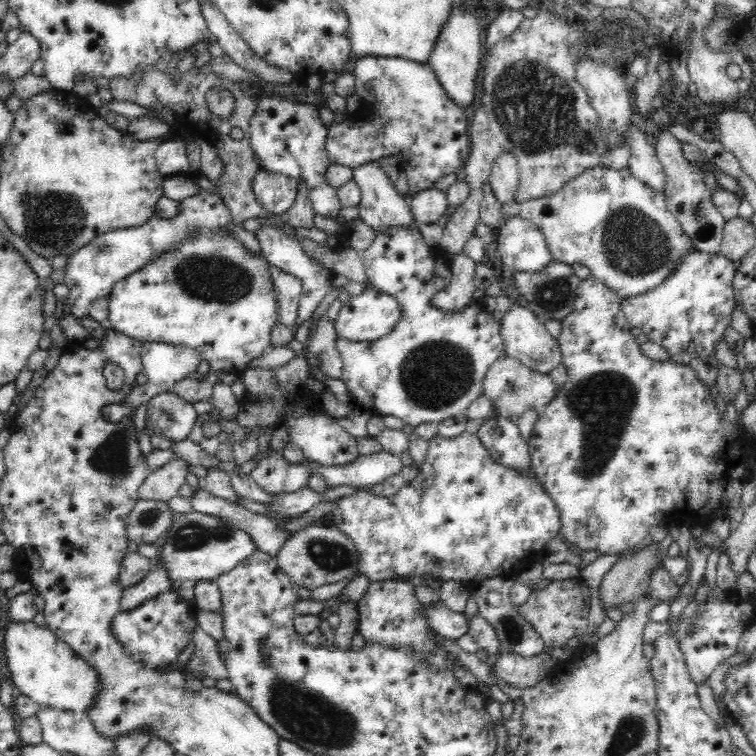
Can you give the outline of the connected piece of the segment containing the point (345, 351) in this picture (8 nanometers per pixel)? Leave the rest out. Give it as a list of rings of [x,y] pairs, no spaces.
[[[419,227],[386,229],[376,233],[372,244],[359,254],[373,290],[392,296],[398,301],[402,316],[396,326],[375,341],[352,342],[337,340],[335,345],[343,358],[341,380],[350,389],[356,406],[373,410],[381,416],[395,416],[411,427],[436,423],[450,417],[461,417],[468,406],[483,394],[483,382],[488,369],[500,357],[506,357],[505,344],[500,334],[501,324],[485,308],[483,299],[470,300],[462,310],[448,312],[433,305],[434,296],[442,292],[442,278],[434,278],[436,254],[424,241]]]

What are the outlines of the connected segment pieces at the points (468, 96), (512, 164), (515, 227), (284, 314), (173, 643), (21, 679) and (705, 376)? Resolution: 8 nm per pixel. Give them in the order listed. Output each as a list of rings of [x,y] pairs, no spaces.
[[[453,7],[451,16],[437,37],[434,49],[428,59],[428,66],[436,74],[440,85],[447,95],[456,103],[466,108],[474,100],[475,80],[480,68],[480,26],[475,14],[468,8]]]
[[[510,153],[501,154],[492,166],[488,183],[496,197],[496,201],[503,205],[514,200],[519,180],[517,161]]]
[[[520,215],[504,218],[497,249],[501,262],[518,272],[538,272],[553,259],[540,229]]]
[[[271,265],[268,266],[268,273],[278,303],[276,308],[278,322],[284,326],[292,326],[296,322],[296,310],[302,288],[301,280]]]
[[[170,590],[145,600],[132,610],[118,612],[112,622],[112,633],[116,641],[129,650],[132,658],[150,668],[163,667],[168,662],[175,663],[182,648],[193,640],[193,629],[198,624],[195,611],[193,603],[184,601],[174,590]]]
[[[10,618],[5,630],[3,644],[6,666],[12,684],[20,694],[42,706],[86,713],[100,688],[96,671],[46,626],[38,626],[34,621],[23,622]]]
[[[690,250],[678,266],[652,290],[621,300],[622,313],[631,327],[642,328],[649,340],[668,350],[675,363],[691,366],[708,387],[716,383],[718,366],[714,344],[730,326],[735,304],[733,278],[737,269],[724,255]]]

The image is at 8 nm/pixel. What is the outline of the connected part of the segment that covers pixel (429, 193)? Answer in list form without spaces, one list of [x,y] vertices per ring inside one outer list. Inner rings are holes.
[[[434,187],[415,194],[408,203],[411,214],[420,223],[443,222],[443,214],[448,210],[445,192]]]

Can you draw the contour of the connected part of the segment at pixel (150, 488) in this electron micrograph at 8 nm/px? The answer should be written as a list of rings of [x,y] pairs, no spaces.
[[[174,457],[168,464],[151,471],[146,477],[146,482],[140,486],[140,499],[170,501],[179,495],[178,490],[186,482],[185,477],[189,474],[188,465],[183,459]]]

